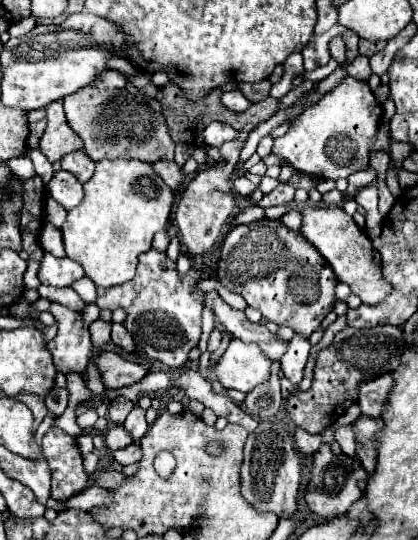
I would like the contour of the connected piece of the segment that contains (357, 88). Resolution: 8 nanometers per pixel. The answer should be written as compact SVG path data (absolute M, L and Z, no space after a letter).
M347 76L331 94L291 122L285 136L277 138L273 152L289 162L297 172L317 178L349 178L357 170L369 166L369 152L375 142L379 122L383 116L381 104L375 100L367 82Z

